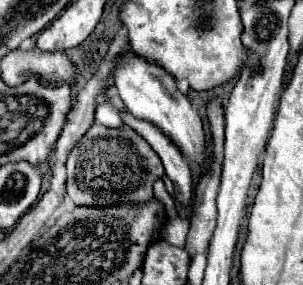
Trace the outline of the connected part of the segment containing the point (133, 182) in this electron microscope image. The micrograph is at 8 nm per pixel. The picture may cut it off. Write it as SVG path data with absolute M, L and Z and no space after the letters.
M94 123L66 161L68 197L76 205L144 203L152 199L152 183L164 175L162 161L154 149L130 127L110 129Z

